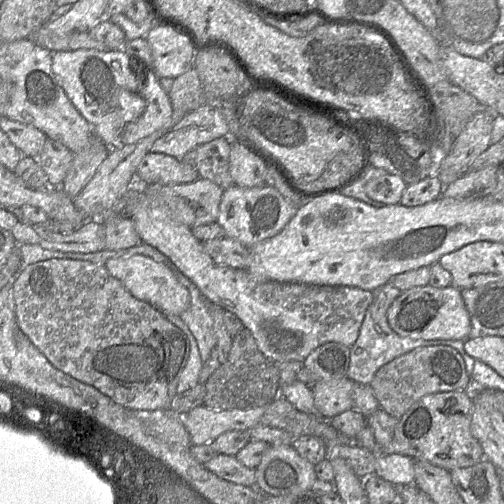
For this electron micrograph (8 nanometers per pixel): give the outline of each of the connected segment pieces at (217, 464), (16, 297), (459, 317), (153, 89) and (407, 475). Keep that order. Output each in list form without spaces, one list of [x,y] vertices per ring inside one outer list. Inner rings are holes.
[[[215,453],[203,464],[208,470],[228,481],[245,486],[254,486],[256,483],[255,469],[245,466],[233,455]]]
[[[51,258],[36,262],[19,271],[8,282],[15,278],[12,287],[12,302],[14,305],[17,321],[25,336],[31,343],[43,353],[48,361],[57,369],[67,373],[73,378],[91,385],[116,402],[136,410],[170,409],[170,403],[177,394],[173,386],[173,379],[177,375],[181,363],[185,357],[185,335],[173,325],[157,308],[135,298],[124,285],[111,276],[102,264],[94,264],[90,261]]]
[[[456,286],[410,288],[392,302],[387,311],[388,324],[401,337],[424,340],[466,340],[471,330],[469,312],[461,289]]]
[[[77,49],[51,53],[51,69],[67,97],[92,128],[93,134],[108,148],[136,143],[163,128],[172,116],[168,94],[158,83],[152,70],[143,73],[141,62],[125,52],[114,50]]]
[[[379,455],[376,475],[397,487],[415,483],[415,459],[406,455]]]

